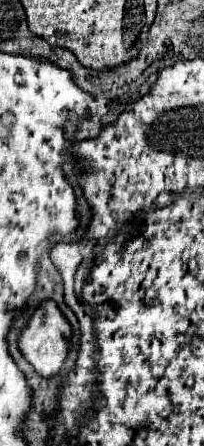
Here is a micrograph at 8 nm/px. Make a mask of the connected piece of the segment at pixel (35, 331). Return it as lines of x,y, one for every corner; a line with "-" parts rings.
48,300
44,302
36,312
34,316
30,318
26,330
20,334
20,340
18,340
18,346
20,346
20,352
24,354
24,358
34,366
34,370
50,380
54,376
58,376
58,372
62,370
66,358
68,358
68,344
70,344
70,336
72,336
72,326
70,322
64,318
64,314
60,312
60,308
56,306
56,302

